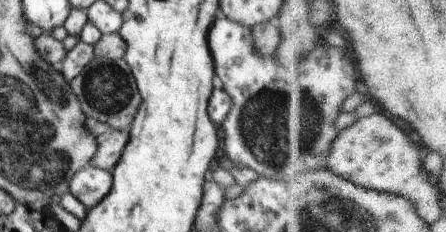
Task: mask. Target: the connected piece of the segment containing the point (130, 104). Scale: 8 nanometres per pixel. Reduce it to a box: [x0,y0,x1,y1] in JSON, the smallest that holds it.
[69,56,140,129]

